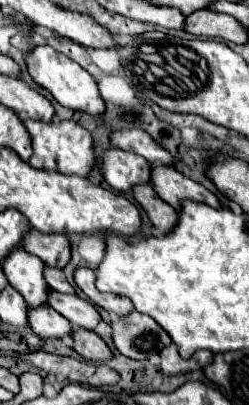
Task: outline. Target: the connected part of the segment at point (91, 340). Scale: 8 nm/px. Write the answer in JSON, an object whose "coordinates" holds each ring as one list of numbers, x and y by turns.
{"coordinates":[[74,326,72,338,74,338,74,350,76,350,84,360,100,362,100,360,110,360,110,358,114,358,114,354,112,354,112,350,108,348,108,344,106,344,96,332,90,332,90,330,84,330,84,328]]}

